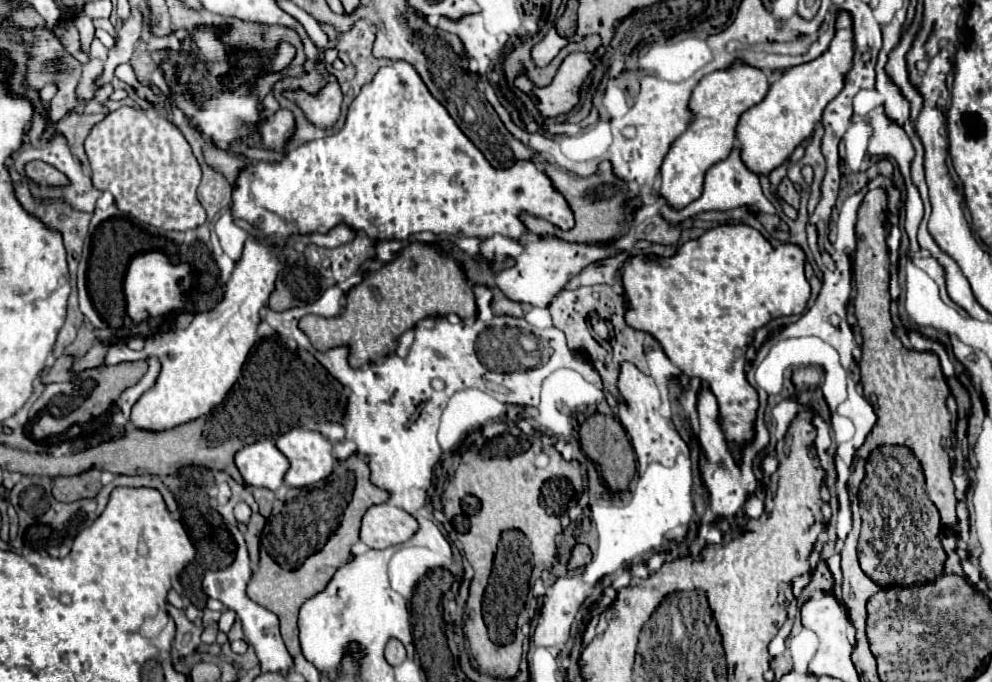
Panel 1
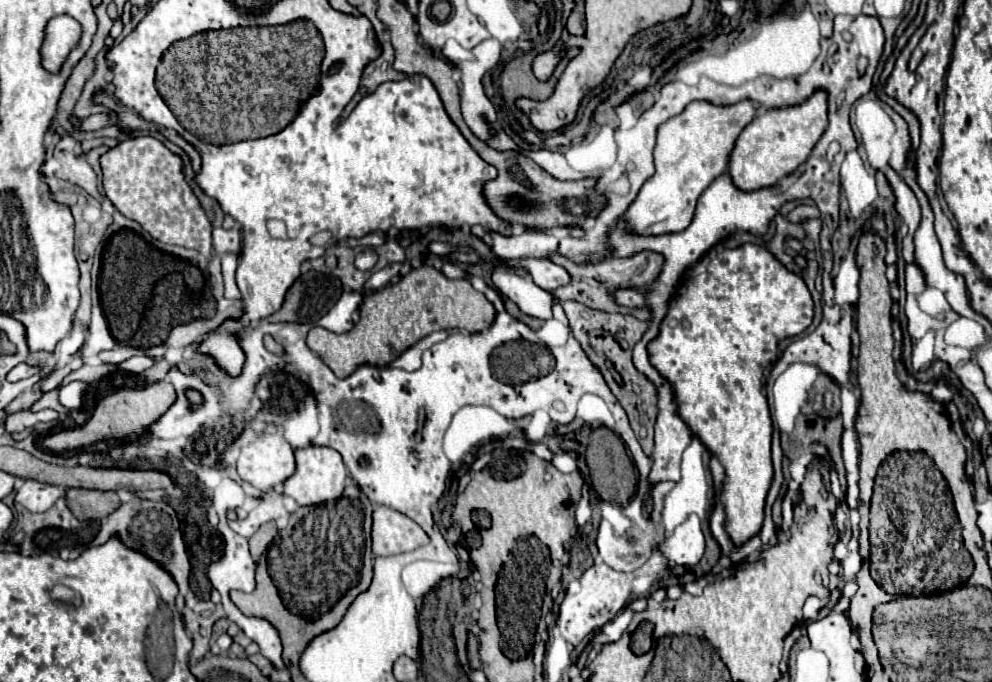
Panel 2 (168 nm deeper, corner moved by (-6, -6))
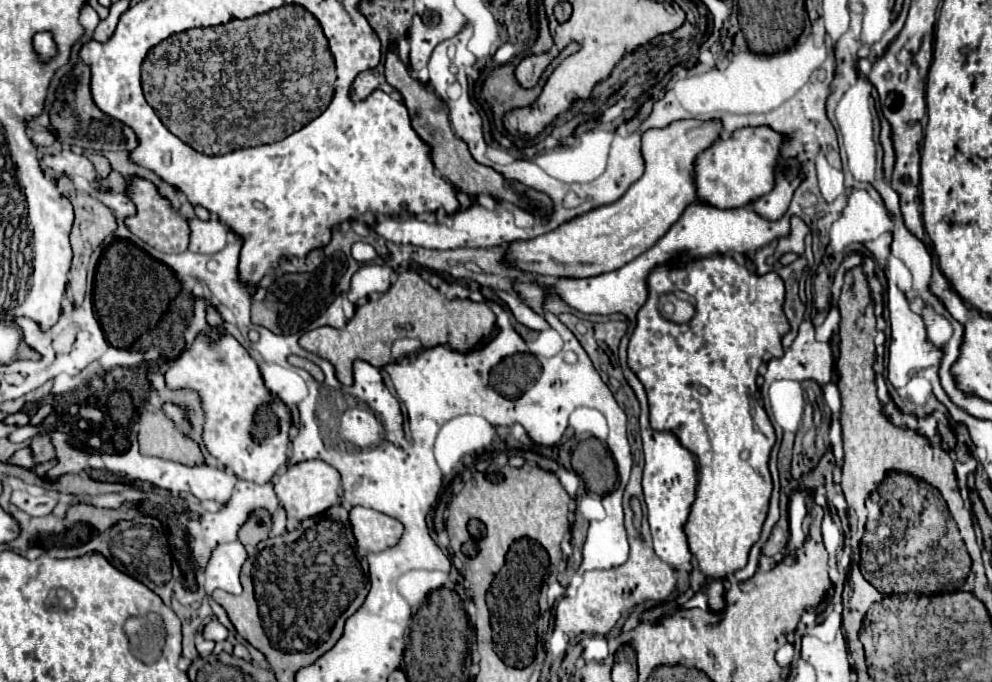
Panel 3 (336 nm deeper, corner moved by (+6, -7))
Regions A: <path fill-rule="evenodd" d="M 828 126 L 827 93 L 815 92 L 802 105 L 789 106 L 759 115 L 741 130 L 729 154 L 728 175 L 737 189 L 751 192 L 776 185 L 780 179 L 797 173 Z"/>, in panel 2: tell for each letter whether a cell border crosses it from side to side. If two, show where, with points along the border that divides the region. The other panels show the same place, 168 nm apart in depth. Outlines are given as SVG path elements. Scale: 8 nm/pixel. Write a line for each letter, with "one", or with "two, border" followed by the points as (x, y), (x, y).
A: one

